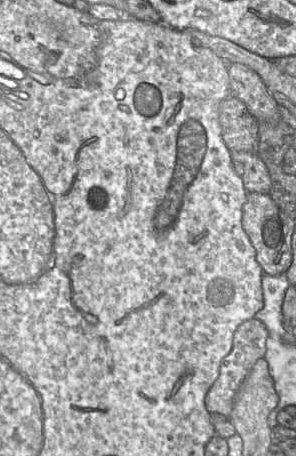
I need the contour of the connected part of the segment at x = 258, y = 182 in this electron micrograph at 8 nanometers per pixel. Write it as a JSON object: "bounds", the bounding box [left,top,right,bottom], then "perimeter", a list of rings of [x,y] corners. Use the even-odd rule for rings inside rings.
{"bounds":[231,151,272,194],"perimeter":[[[248,151],[231,153],[233,166],[242,178],[247,193],[269,194],[272,181],[268,168],[258,153]]]}

